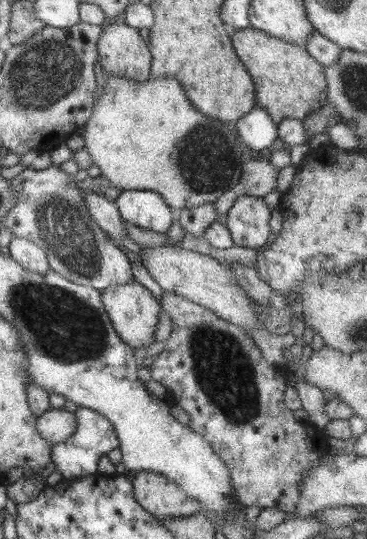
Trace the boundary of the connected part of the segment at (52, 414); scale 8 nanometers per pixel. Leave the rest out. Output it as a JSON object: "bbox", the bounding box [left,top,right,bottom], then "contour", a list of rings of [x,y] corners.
{"bbox":[35,408,76,445],"contour":[[[51,408],[36,417],[35,427],[42,439],[51,445],[56,445],[72,436],[72,432],[76,430],[76,419],[74,413],[64,411],[63,408]]]}

